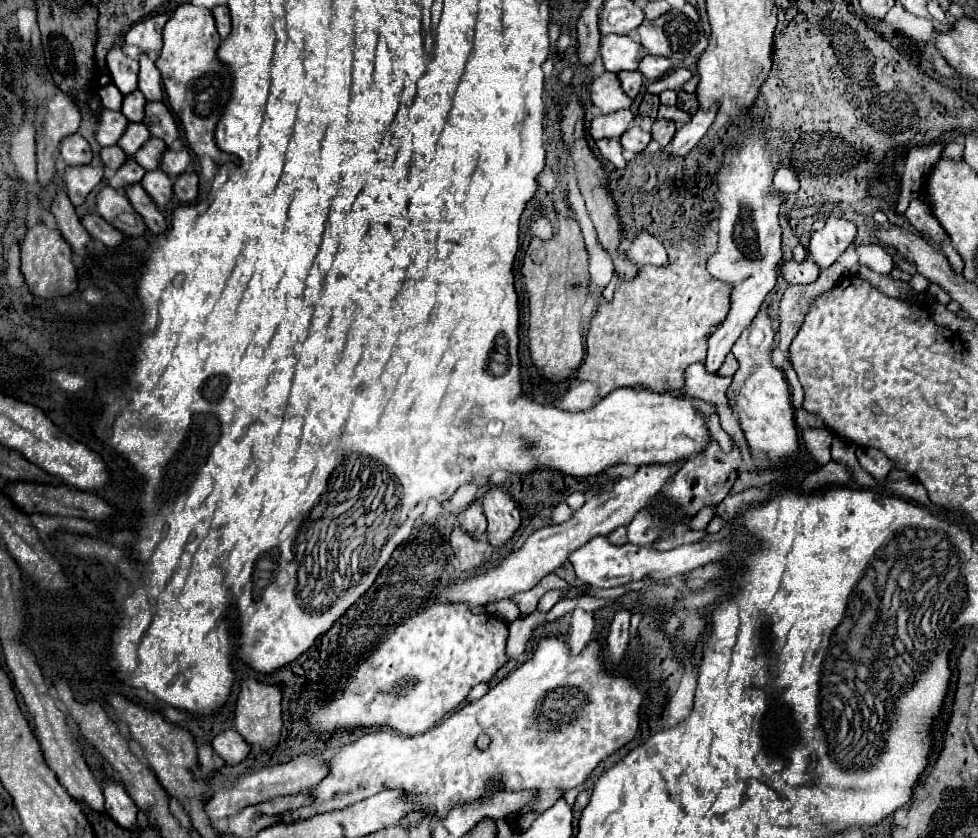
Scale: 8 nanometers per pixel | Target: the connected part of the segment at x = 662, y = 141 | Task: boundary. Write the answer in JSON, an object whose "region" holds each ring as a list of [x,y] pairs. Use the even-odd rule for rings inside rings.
{"region":[[[656,120],[652,124],[652,138],[664,148],[676,134],[676,124],[670,120]]]}

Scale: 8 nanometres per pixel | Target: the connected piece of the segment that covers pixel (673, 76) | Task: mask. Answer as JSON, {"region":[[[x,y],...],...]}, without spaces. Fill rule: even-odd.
{"region":[[[674,68],[674,70],[670,70],[666,76],[662,76],[662,78],[658,78],[658,80],[654,80],[654,82],[650,82],[648,84],[648,92],[650,94],[660,94],[660,92],[664,92],[664,90],[676,90],[676,88],[680,88],[686,80],[690,80],[692,78],[692,72],[688,70],[688,68]]]}

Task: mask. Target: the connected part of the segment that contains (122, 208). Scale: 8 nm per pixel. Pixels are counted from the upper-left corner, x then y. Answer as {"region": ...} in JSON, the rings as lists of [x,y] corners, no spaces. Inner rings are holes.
{"region":[[[104,186],[96,196],[96,212],[124,234],[140,236],[146,232],[142,216],[136,214],[122,190],[112,190],[112,186]]]}

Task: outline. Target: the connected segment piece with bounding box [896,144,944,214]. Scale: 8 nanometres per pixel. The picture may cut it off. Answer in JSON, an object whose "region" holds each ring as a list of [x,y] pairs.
{"region":[[[930,144],[930,146],[918,146],[918,148],[908,150],[906,160],[904,160],[902,192],[896,206],[898,214],[904,214],[908,204],[914,198],[918,198],[918,192],[922,190],[926,174],[934,168],[934,162],[938,162],[942,150],[944,150],[944,144]]]}

